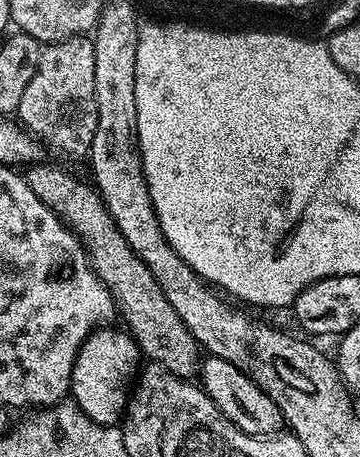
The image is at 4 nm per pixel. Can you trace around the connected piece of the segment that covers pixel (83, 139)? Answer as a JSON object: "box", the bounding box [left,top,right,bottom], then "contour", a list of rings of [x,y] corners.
{"box":[16,37,96,159],"contour":[[[75,37],[59,43],[43,46],[40,65],[36,65],[36,73],[32,73],[32,81],[28,81],[28,89],[24,89],[24,97],[20,97],[20,105],[16,112],[17,122],[21,123],[39,143],[50,147],[58,155],[67,155],[70,159],[89,156],[92,137],[96,137],[96,57],[94,44],[89,38]]]}

